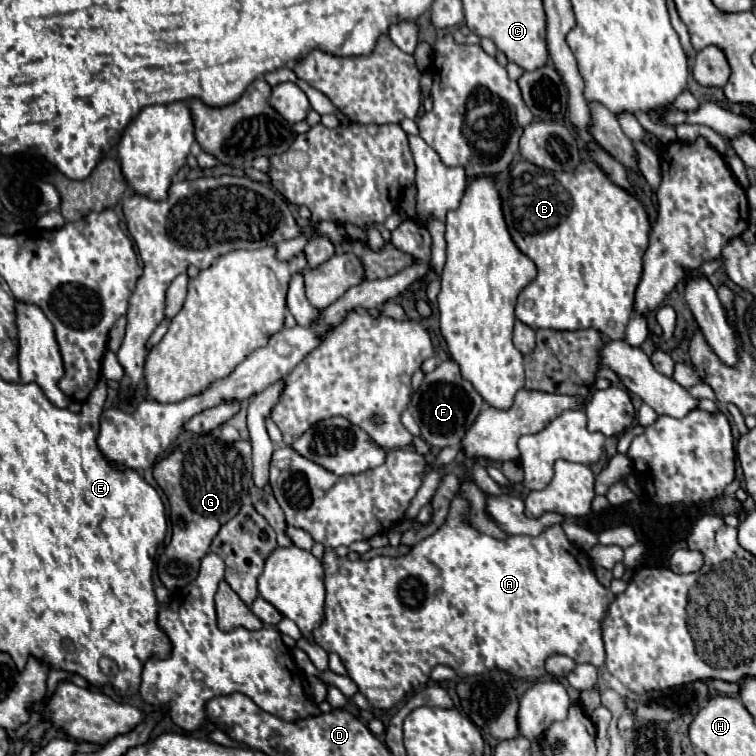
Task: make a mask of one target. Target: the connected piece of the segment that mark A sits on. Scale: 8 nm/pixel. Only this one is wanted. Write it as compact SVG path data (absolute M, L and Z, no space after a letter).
M456 496L450 504L450 514L446 518L446 522L442 524L442 528L424 538L422 542L418 542L410 554L400 556L400 558L372 558L372 560L348 560L348 558L340 558L334 554L332 548L324 550L322 556L322 566L324 566L324 586L326 586L326 604L324 604L324 622L320 628L314 630L314 642L320 644L326 652L336 652L340 656L340 660L344 662L348 676L356 682L358 690L366 696L368 704L372 708L378 710L390 710L392 706L396 706L408 692L416 690L418 686L424 686L430 678L430 672L434 666L444 664L450 666L460 678L466 676L476 676L476 674L484 674L490 672L494 668L510 672L514 678L526 680L526 682L534 682L538 678L542 678L546 674L544 670L544 662L546 658L554 656L554 654L566 654L570 656L576 664L592 664L596 668L600 668L604 664L604 642L602 642L602 630L600 630L600 622L608 610L608 604L612 602L614 594L604 588L592 568L592 562L588 558L588 554L584 550L578 550L564 534L560 524L552 524L546 530L538 534L538 536L509 536L506 540L496 540L490 538L486 534L480 534L478 530L474 530L468 522L464 522L464 512L468 512L468 502L460 496Z

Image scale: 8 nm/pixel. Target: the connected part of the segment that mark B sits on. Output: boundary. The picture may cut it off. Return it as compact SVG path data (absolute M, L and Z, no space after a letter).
M590 158L582 160L574 172L540 170L538 166L520 160L510 170L508 188L504 184L500 186L500 200L514 244L538 270L536 280L518 296L516 318L534 330L594 328L612 340L622 340L642 274L642 256L648 248L650 222L642 202L610 182L604 170Z

